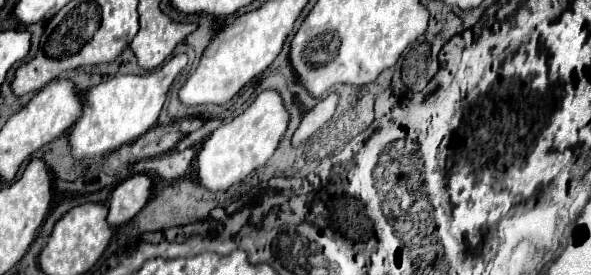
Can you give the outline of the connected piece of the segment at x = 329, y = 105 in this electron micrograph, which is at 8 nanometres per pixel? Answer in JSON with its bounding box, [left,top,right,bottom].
[292,93,340,145]

